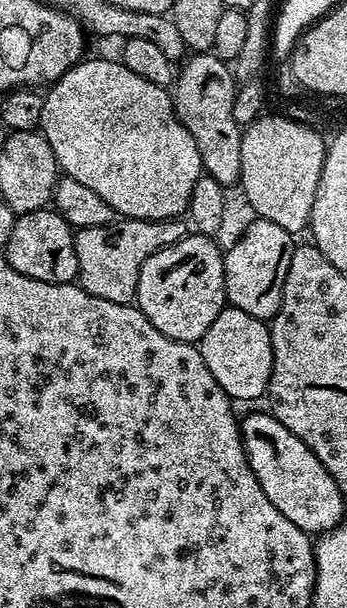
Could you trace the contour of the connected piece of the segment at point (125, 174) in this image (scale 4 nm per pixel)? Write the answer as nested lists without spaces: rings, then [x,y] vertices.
[[[90,57],[80,60],[73,69],[66,71],[66,75],[53,81],[47,92],[43,94],[44,106],[40,116],[39,132],[43,133],[44,138],[50,143],[56,156],[57,166],[67,176],[78,179],[78,183],[82,183],[85,187],[90,187],[90,191],[94,191],[99,198],[106,199],[106,203],[110,203],[113,214],[121,218],[133,217],[143,221],[171,221],[179,218],[188,208],[190,191],[194,191],[194,183],[198,183],[202,170],[198,147],[194,147],[194,139],[190,139],[190,131],[186,131],[184,124],[176,118],[171,92],[165,86],[150,83],[150,79],[142,79],[142,75],[134,75],[134,71],[130,71],[130,67],[126,67],[119,59],[107,61],[104,57]]]

